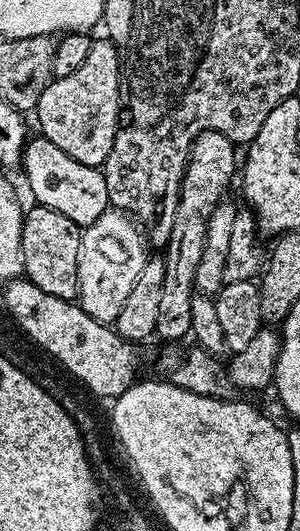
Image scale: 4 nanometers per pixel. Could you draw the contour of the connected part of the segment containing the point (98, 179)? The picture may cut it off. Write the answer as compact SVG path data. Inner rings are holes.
M40 134L34 135L25 146L23 157L23 173L29 183L29 192L38 205L59 210L59 214L71 218L71 222L82 226L94 224L110 207L107 194L105 173L101 168L83 166L83 162L75 162L71 154L63 154L55 142L51 142Z

